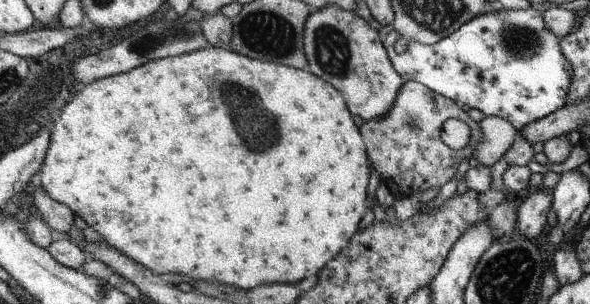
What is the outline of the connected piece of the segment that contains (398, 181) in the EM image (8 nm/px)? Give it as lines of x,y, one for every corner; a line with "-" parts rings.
404,81
396,102
384,117
364,122
362,132
366,134
366,142
370,142
371,165
384,179
382,182
389,187
394,198
440,188
450,182
454,175
458,176
458,164
464,158
470,159
470,146
464,150
452,150
442,142
440,132
448,118
458,118
466,122
472,132
476,132
474,148
483,141
481,125
468,115
467,109
416,81

